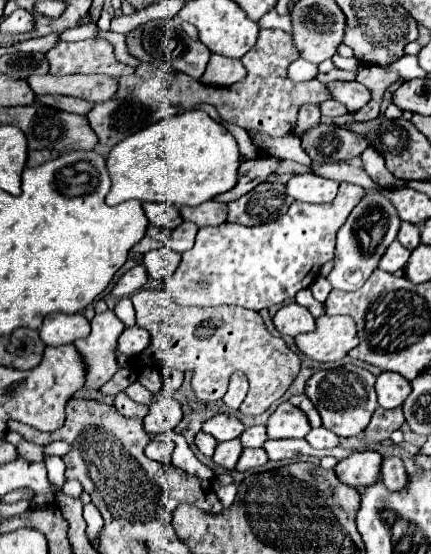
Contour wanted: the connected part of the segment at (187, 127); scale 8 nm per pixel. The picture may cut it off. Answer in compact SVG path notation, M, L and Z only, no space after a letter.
M187 111L129 135L107 153L111 189L105 203L119 205L137 199L197 207L233 189L237 183L237 169L239 147L235 137L205 111Z

